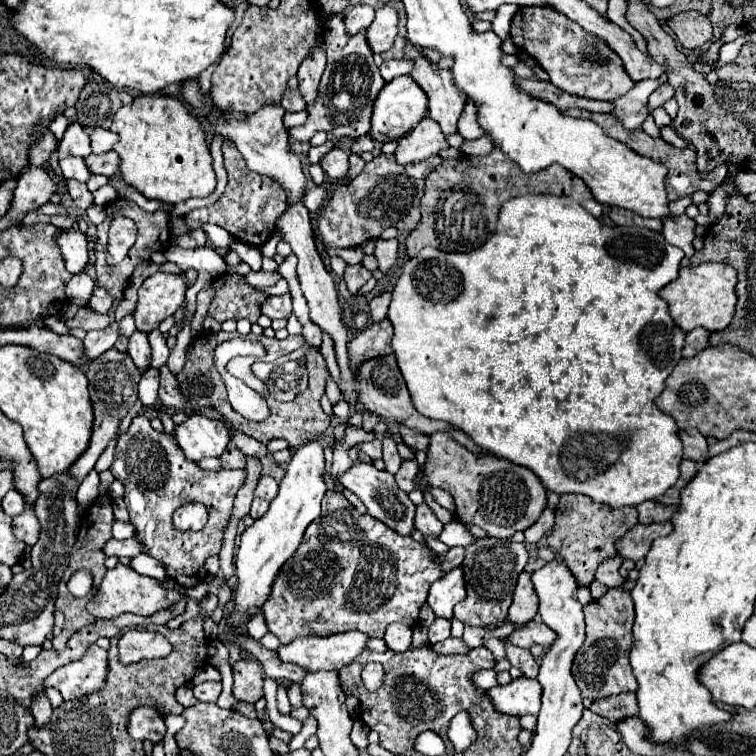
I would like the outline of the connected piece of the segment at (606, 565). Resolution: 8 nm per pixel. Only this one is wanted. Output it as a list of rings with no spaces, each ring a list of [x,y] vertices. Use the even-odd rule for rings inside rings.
[[[619,555],[615,557],[609,557],[605,561],[599,563],[599,569],[595,571],[595,579],[607,587],[621,587],[621,583],[625,581],[621,575],[619,575],[619,565],[623,563],[623,559]]]

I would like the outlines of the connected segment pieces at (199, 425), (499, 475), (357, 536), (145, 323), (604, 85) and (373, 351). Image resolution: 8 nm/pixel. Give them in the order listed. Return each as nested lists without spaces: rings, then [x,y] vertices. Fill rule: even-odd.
[[[193,413],[175,427],[175,439],[189,461],[199,461],[203,457],[219,457],[231,437],[223,423]]]
[[[435,433],[431,437],[425,479],[433,487],[441,487],[453,495],[457,515],[463,523],[477,525],[491,537],[509,539],[513,533],[525,531],[547,507],[547,489],[533,471],[495,455],[477,457],[471,451],[467,453],[467,449],[447,433]]]
[[[327,491],[323,497],[321,517],[315,519],[295,551],[295,555],[279,571],[271,597],[263,605],[265,623],[281,643],[289,643],[303,635],[333,635],[357,629],[369,637],[383,637],[389,623],[405,623],[415,627],[419,623],[419,607],[425,603],[433,581],[459,567],[463,561],[463,547],[453,547],[445,555],[433,553],[427,545],[399,535],[385,523],[379,523],[369,513],[359,515],[357,509],[341,495]]]
[[[155,273],[145,279],[139,289],[137,309],[133,313],[135,325],[143,333],[151,333],[165,317],[173,315],[185,299],[185,281],[183,275]]]
[[[553,7],[519,9],[511,19],[509,37],[517,49],[529,53],[541,69],[549,73],[551,83],[561,91],[589,99],[613,101],[635,85],[631,77],[627,77],[627,71],[615,53],[609,53],[609,49],[595,51],[599,39],[593,33],[587,33],[579,23],[557,13]]]
[[[385,319],[381,323],[369,323],[347,345],[349,347],[351,371],[357,371],[359,365],[363,365],[363,361],[367,361],[367,359],[391,355],[393,353],[391,337],[393,337],[393,329],[391,329],[389,319]]]

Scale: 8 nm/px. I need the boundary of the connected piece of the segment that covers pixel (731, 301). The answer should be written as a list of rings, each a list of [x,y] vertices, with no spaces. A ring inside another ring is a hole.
[[[703,263],[699,267],[681,267],[679,277],[665,285],[659,295],[667,301],[671,319],[683,331],[691,331],[695,327],[703,327],[707,331],[721,331],[725,329],[735,313],[735,283],[737,273],[733,267],[725,263]]]

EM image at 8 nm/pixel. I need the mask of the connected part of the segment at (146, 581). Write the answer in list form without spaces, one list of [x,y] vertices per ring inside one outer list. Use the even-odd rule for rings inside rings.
[[[117,565],[115,569],[109,569],[107,575],[103,577],[103,583],[97,589],[95,597],[87,603],[87,611],[93,617],[101,617],[101,619],[115,619],[121,613],[135,613],[135,615],[151,617],[161,609],[169,609],[179,599],[181,597],[169,597],[169,591],[163,589],[157,579],[139,575],[133,569],[129,569],[127,565]]]

